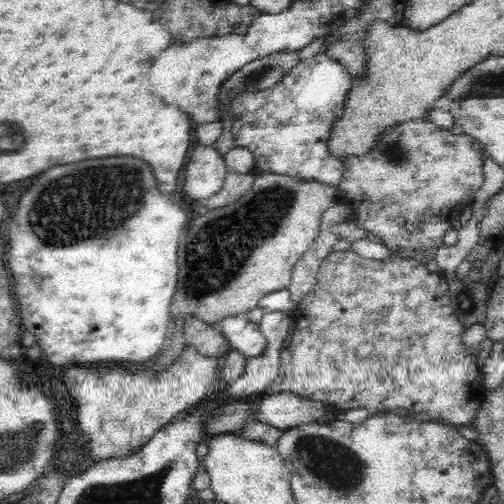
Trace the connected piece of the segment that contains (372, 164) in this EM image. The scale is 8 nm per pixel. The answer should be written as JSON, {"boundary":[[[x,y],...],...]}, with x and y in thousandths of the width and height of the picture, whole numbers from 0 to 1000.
{"boundary":[[[831,234],[800,242],[790,250],[770,256],[758,270],[750,272],[740,296],[724,304],[722,310],[696,310],[681,317],[683,339],[671,369],[679,381],[687,381],[687,393],[690,393],[690,397],[687,397],[687,401],[679,397],[679,405],[694,405],[690,413],[694,413],[694,425],[702,429],[706,444],[714,452],[722,452],[722,458],[750,468],[758,486],[770,490],[778,500],[778,508],[792,506],[804,514],[821,514],[827,516],[829,522],[841,522],[845,526],[849,516],[863,512],[861,496],[865,490],[877,486],[877,468],[885,464],[885,456],[893,454],[893,444],[909,440],[919,415],[937,403],[942,385],[952,377],[962,359],[956,339],[956,298],[958,294],[952,290],[952,284],[948,284],[938,270],[921,266],[901,268],[895,256],[871,252],[855,238]]]}

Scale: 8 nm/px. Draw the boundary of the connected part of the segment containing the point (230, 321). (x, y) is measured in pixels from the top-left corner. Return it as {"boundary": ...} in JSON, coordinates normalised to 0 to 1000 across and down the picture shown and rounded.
{"boundary":[[[490,625],[452,627],[433,647],[460,692],[470,692],[488,712],[520,702],[528,673],[514,645],[496,639]]]}

